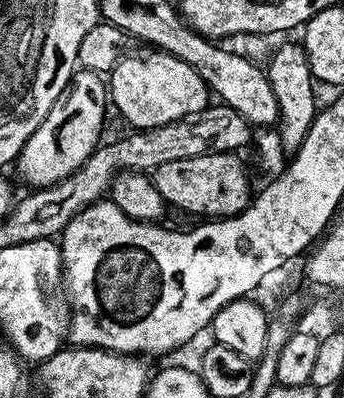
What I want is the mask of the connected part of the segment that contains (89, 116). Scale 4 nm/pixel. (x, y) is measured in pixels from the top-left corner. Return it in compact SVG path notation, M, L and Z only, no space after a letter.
M77 69L64 93L57 98L40 128L26 141L18 154L19 174L33 189L54 186L79 170L98 148L104 116L108 110L108 88L105 79L96 72Z

